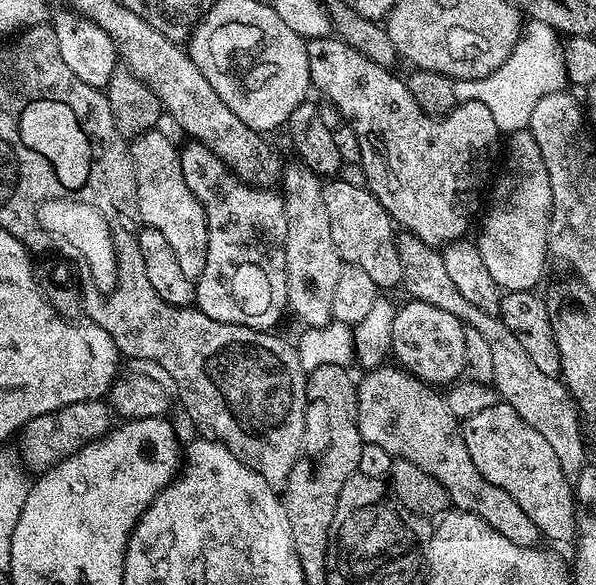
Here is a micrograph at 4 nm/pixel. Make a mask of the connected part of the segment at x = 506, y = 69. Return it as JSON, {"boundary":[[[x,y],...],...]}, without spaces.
{"boundary":[[[528,21],[505,64],[501,64],[484,78],[456,81],[455,96],[459,102],[485,104],[499,131],[510,136],[516,130],[528,129],[537,100],[564,89],[567,85],[567,69],[564,67],[563,42],[560,35],[553,28],[549,28],[549,24]]]}

